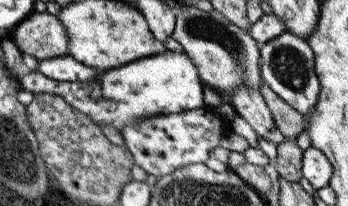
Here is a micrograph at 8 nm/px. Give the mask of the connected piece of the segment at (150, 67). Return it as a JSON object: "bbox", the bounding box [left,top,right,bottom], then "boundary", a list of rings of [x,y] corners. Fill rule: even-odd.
{"bbox":[18,50,204,131],"boundary":[[[170,50],[140,58],[118,69],[105,71],[104,75],[87,82],[55,81],[42,75],[38,70],[28,71],[18,82],[22,89],[59,95],[74,109],[85,113],[92,121],[97,124],[113,125],[119,131],[134,120],[155,115],[182,113],[204,105],[203,82],[200,80],[194,62],[185,53]]]}

